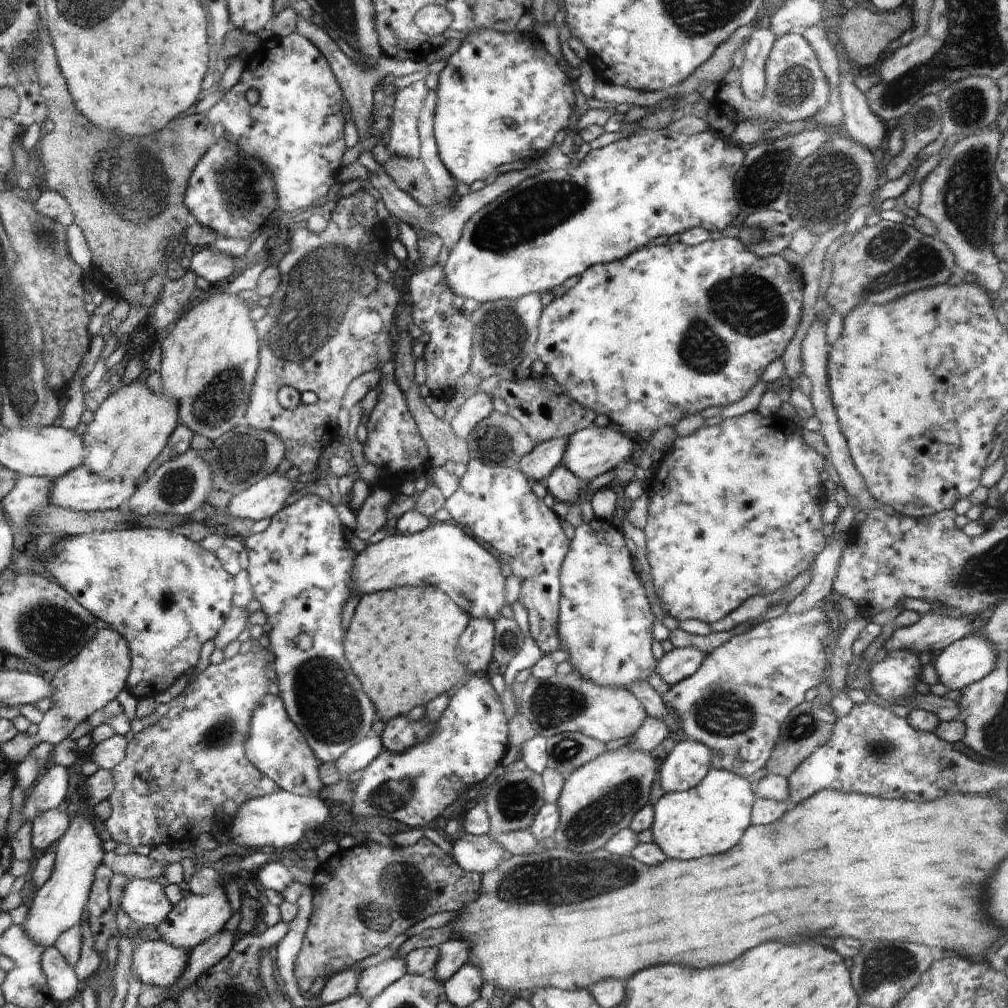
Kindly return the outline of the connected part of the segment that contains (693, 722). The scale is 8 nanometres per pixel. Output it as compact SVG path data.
M816 604L814 608L808 608L806 612L784 612L778 618L772 618L772 620L766 620L760 624L752 626L748 632L742 633L740 635L732 636L728 642L724 642L722 646L716 648L713 652L706 655L706 660L702 662L702 666L699 670L696 670L695 674L692 674L689 678L674 684L666 694L662 697L664 704L666 706L671 706L672 710L678 714L680 718L680 724L682 724L682 730L684 734L693 739L700 744L704 744L710 752L712 752L713 758L713 768L728 770L732 774L750 779L752 774L756 774L760 768L766 767L766 762L776 746L776 740L780 736L778 732L780 724L784 724L786 716L788 713L796 706L800 706L802 701L804 701L804 694L811 688L818 688L824 680L824 674L827 672L827 662L826 662L826 649L830 644L834 643L834 635L832 635L829 620L826 613L822 611L819 604Z

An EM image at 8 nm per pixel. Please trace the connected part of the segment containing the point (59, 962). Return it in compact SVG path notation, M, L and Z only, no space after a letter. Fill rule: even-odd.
M49 947L44 952L43 970L46 974L48 993L55 1005L67 1005L78 997L81 985L75 969L58 949Z

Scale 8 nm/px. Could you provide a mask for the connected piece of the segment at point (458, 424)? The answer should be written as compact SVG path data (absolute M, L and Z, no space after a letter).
M481 392L466 398L458 414L450 422L450 428L458 440L466 440L472 428L476 427L494 411L490 393Z

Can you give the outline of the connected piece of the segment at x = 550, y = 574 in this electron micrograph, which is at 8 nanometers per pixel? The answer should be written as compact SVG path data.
M471 458L456 492L446 499L451 522L478 539L481 544L510 565L512 575L524 578L518 601L528 612L530 636L544 653L561 650L558 637L560 568L570 548L560 519L531 490L532 483L513 466L484 465Z

